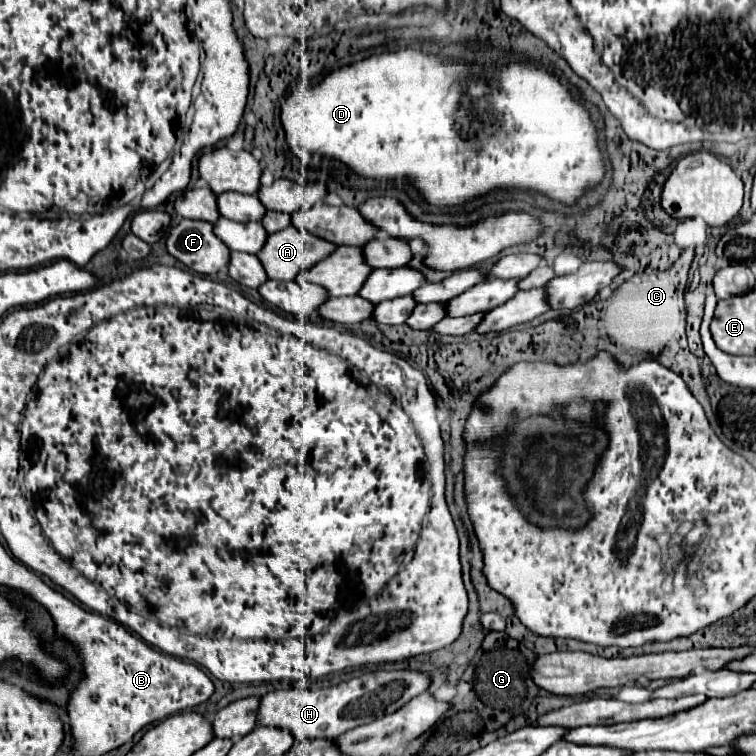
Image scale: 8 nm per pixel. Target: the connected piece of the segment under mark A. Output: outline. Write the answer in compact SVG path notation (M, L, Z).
M289 225L287 229L283 231L277 231L273 235L267 237L267 245L263 247L263 251L257 253L257 257L261 259L269 279L279 279L279 281L293 281L299 271L303 269L309 269L313 265L317 265L319 261L323 261L327 255L331 255L337 247L329 241L323 241L311 233L305 233L305 231L299 231L295 229L295 225Z

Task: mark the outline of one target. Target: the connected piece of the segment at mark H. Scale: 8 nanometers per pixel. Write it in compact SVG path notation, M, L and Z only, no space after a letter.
M377 669L353 677L333 687L319 689L279 689L267 693L259 705L259 725L283 727L293 733L295 739L315 739L315 737L339 737L357 725L367 725L381 715L395 713L407 701L431 687L431 677L423 671L413 669Z

